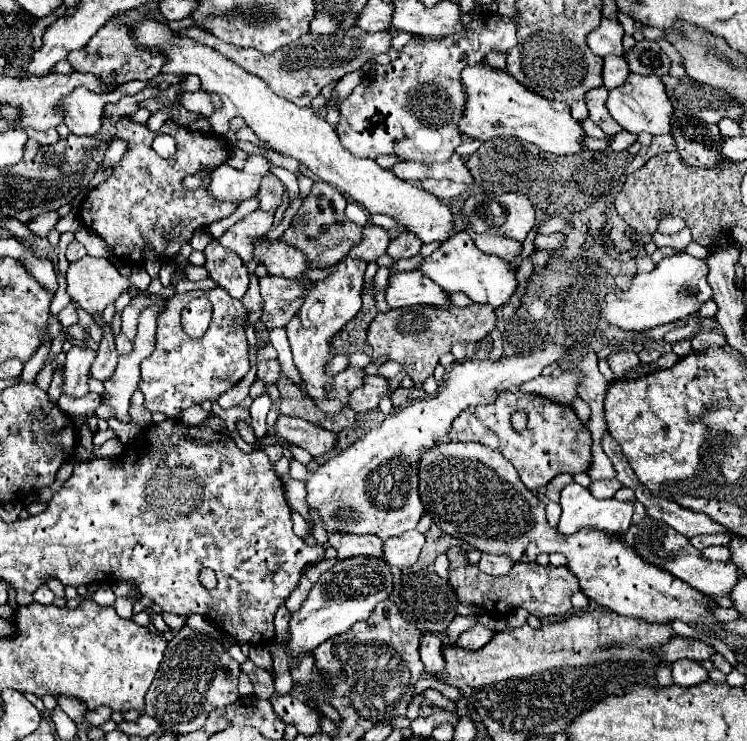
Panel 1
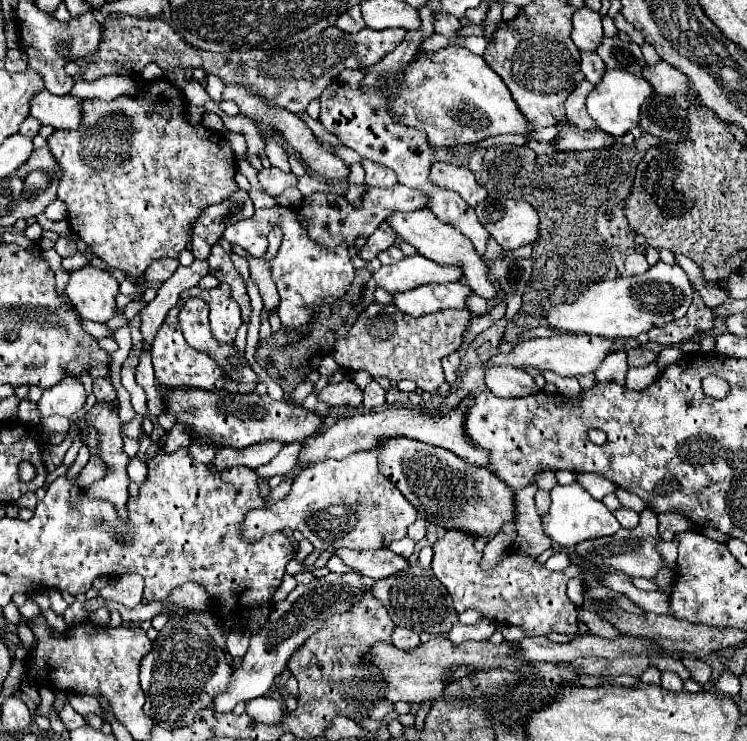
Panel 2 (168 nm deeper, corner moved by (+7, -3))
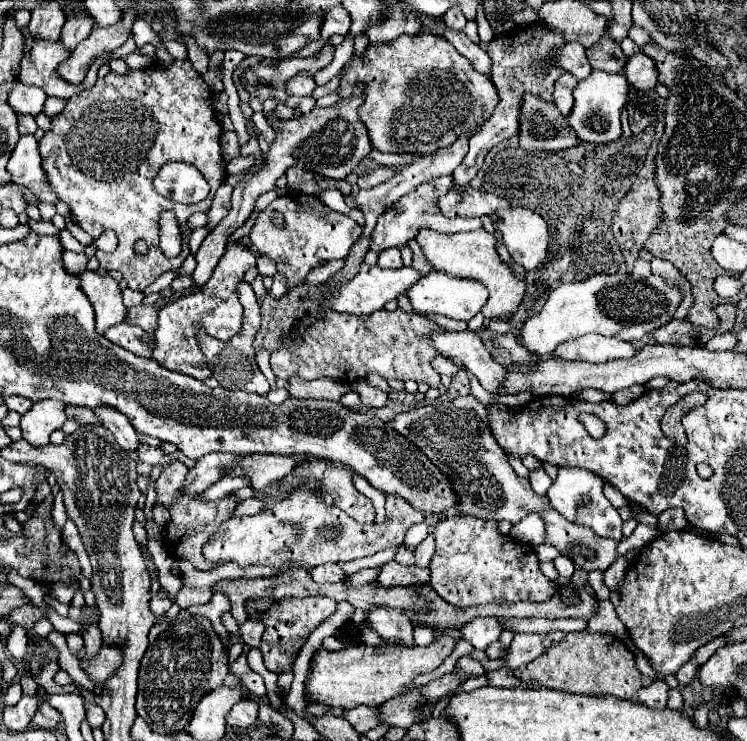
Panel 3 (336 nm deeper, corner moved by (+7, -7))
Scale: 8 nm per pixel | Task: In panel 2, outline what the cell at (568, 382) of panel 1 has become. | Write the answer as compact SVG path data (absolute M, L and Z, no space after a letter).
M490 368L486 374L486 386L500 398L524 398L538 392L534 378L518 368Z

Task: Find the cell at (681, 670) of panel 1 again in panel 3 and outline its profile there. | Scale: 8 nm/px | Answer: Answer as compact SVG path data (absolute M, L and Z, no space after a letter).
M654 680L650 686L642 688L638 692L638 698L644 706L656 708L656 710L664 710L666 708L666 700L668 700L668 686L664 680Z

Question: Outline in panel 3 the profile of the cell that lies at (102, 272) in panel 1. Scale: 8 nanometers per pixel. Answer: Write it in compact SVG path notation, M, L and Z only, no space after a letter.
M86 270L80 274L80 286L96 310L98 334L104 334L110 326L120 324L124 320L126 308L122 304L122 292L114 278Z

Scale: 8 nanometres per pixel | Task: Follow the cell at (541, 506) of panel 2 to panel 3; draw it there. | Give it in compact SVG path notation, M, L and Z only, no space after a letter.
M538 468L538 470L530 470L528 480L530 480L530 484L532 484L532 490L536 490L538 494L546 494L548 488L550 488L550 484L552 484L550 476L548 476L542 468Z

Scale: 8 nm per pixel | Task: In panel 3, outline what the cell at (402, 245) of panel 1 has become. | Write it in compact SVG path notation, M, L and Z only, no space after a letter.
M388 248L378 254L378 266L380 268L402 268L402 258L398 248Z

